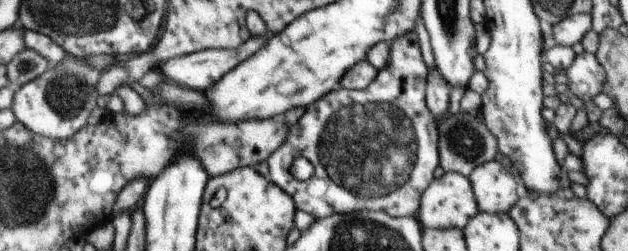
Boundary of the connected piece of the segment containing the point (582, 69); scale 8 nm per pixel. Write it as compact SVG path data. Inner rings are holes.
M578 54L566 70L568 88L579 100L583 100L589 123L599 122L603 110L593 102L606 83L605 69L594 54Z

